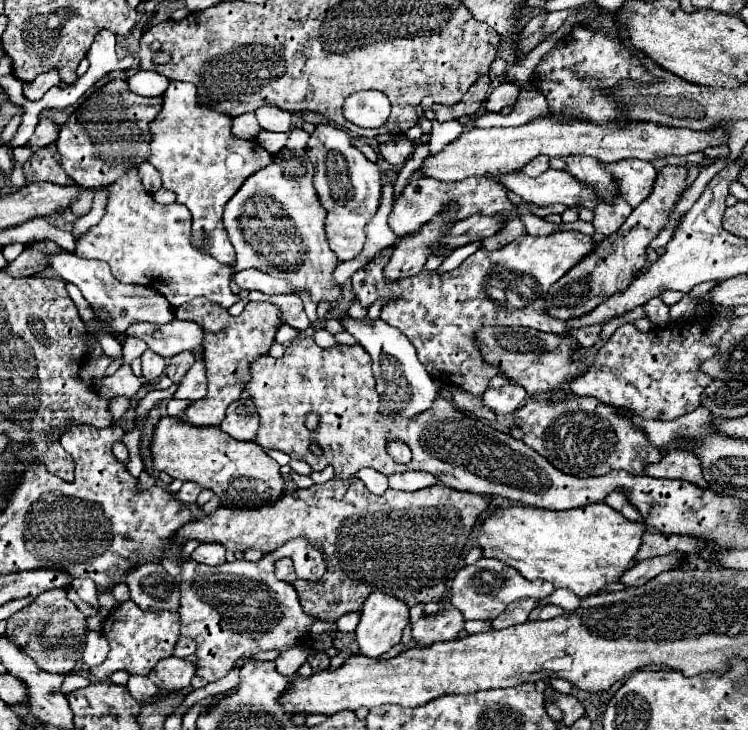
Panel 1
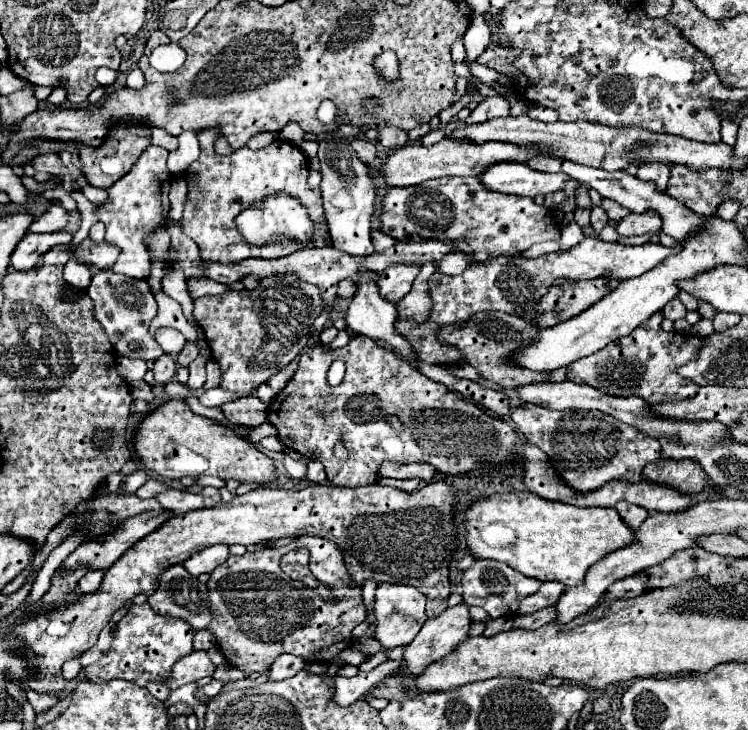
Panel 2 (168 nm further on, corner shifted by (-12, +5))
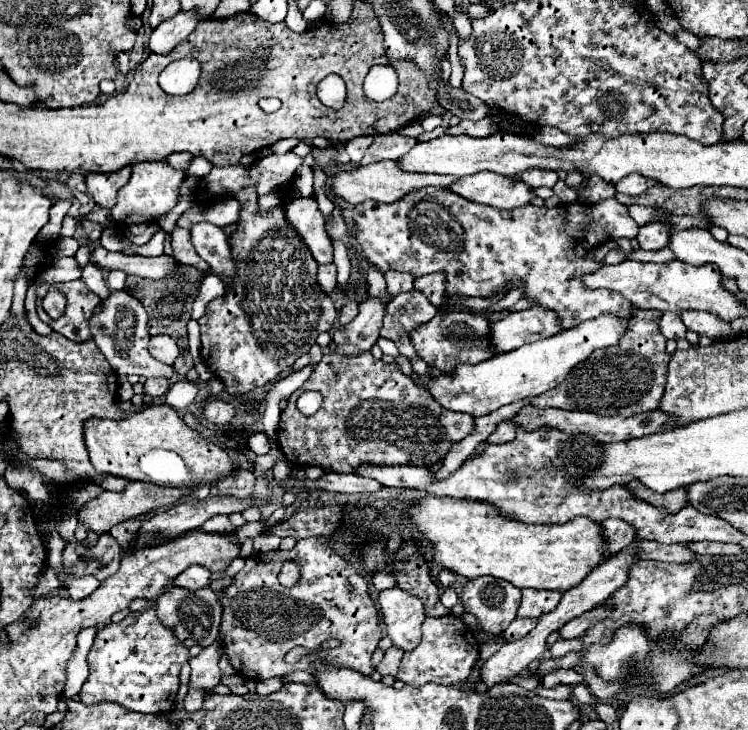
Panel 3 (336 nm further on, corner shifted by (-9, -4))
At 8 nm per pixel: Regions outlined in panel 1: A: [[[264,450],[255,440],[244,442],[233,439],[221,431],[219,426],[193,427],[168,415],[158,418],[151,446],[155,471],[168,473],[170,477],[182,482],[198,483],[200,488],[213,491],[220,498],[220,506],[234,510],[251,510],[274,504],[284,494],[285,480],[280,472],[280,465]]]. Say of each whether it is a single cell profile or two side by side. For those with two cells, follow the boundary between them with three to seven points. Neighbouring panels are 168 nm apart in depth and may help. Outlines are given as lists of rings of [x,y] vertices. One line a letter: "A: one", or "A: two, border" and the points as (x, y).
A: one

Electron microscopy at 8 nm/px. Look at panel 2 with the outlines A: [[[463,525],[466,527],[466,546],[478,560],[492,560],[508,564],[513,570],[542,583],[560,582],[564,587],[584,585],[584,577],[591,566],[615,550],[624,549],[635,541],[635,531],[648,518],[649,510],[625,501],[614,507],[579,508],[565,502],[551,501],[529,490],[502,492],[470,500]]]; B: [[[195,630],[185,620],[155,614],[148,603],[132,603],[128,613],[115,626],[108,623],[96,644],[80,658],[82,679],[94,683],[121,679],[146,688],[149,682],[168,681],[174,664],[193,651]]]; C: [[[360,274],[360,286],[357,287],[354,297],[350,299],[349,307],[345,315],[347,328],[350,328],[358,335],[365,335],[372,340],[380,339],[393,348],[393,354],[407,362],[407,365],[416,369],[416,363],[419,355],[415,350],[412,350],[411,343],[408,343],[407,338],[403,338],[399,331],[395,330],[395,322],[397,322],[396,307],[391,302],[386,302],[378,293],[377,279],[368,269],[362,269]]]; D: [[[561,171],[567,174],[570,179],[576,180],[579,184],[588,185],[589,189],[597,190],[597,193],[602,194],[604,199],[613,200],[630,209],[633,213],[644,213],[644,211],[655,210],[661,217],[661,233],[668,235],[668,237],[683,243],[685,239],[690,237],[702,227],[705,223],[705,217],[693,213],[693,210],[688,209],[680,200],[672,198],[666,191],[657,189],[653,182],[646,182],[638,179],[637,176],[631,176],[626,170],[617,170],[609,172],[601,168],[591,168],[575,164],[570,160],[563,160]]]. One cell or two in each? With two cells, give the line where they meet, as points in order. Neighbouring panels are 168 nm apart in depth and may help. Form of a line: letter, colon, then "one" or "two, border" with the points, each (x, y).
A: two, border (612, 507), (619, 517), (634, 531)
B: two, border (114, 626), (111, 642), (107, 650), (96, 661), (83, 669)
C: one
D: one

